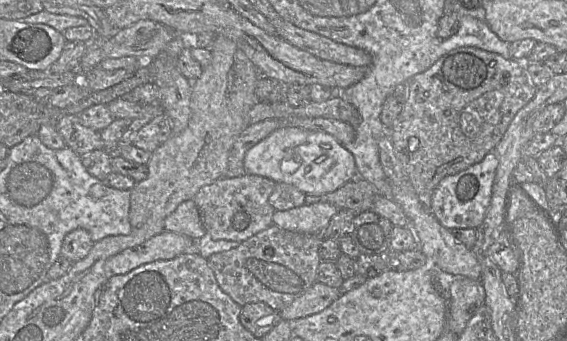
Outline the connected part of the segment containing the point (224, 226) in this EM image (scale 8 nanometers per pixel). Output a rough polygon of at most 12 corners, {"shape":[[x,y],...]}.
{"shape":[[246,173],[194,197],[213,240],[244,242],[273,224],[276,182]]}

